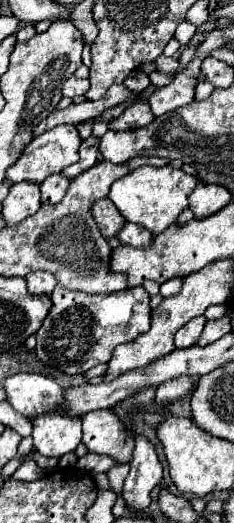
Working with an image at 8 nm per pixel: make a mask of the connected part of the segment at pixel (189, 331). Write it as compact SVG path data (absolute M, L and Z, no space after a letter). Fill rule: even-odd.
M201 315L197 319L191 319L189 323L185 323L185 327L181 327L181 331L177 331L175 335L175 347L179 349L185 349L185 347L191 347L197 343L203 327L205 327L207 319Z

